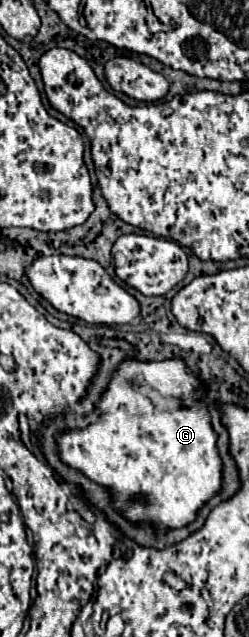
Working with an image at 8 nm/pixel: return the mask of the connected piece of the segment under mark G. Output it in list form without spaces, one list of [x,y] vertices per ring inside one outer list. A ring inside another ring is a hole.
[[[132,358],[122,362],[112,376],[108,394],[98,400],[98,408],[102,410],[98,420],[84,430],[58,436],[62,460],[82,470],[94,482],[108,486],[114,494],[114,506],[122,510],[128,520],[150,522],[158,532],[186,526],[196,518],[198,508],[220,490],[222,476],[210,416],[206,410],[196,410],[180,402],[180,396],[188,394],[198,384],[200,380],[188,370],[184,360],[140,362]]]

